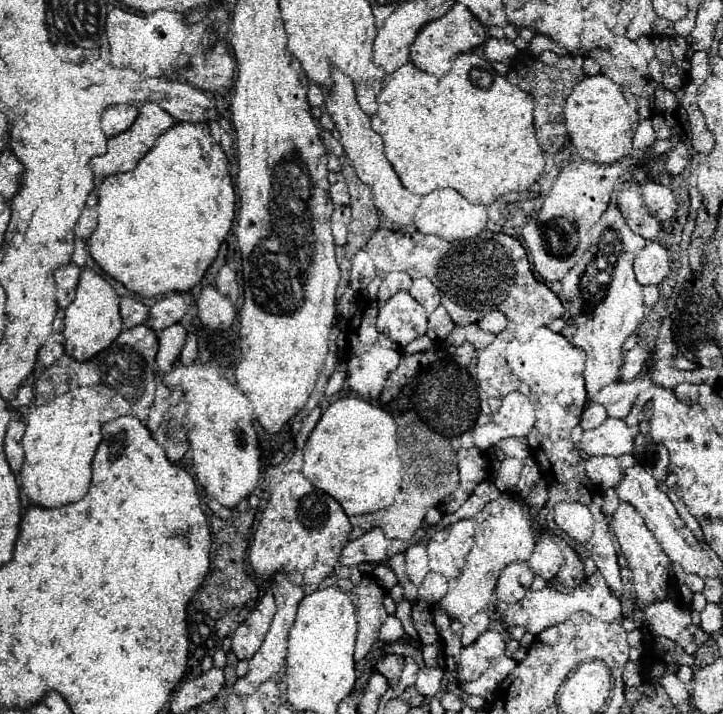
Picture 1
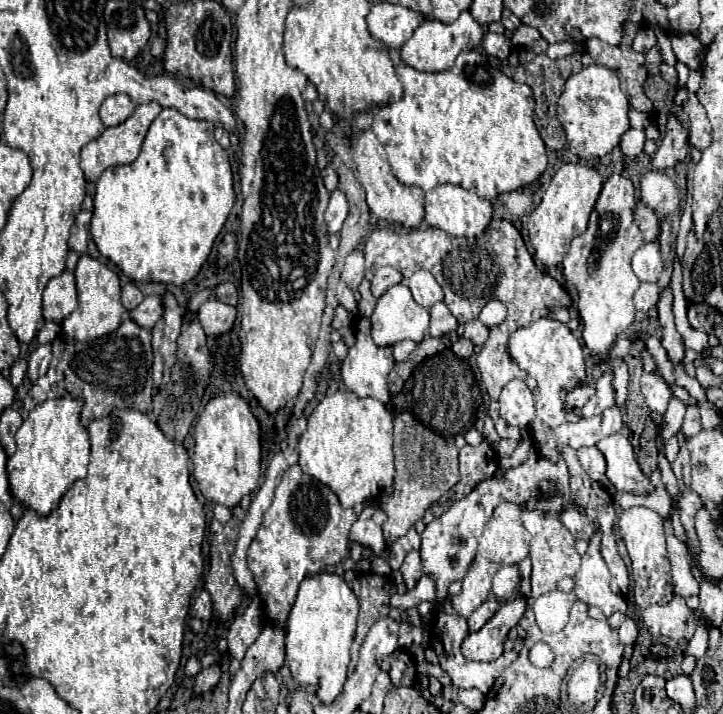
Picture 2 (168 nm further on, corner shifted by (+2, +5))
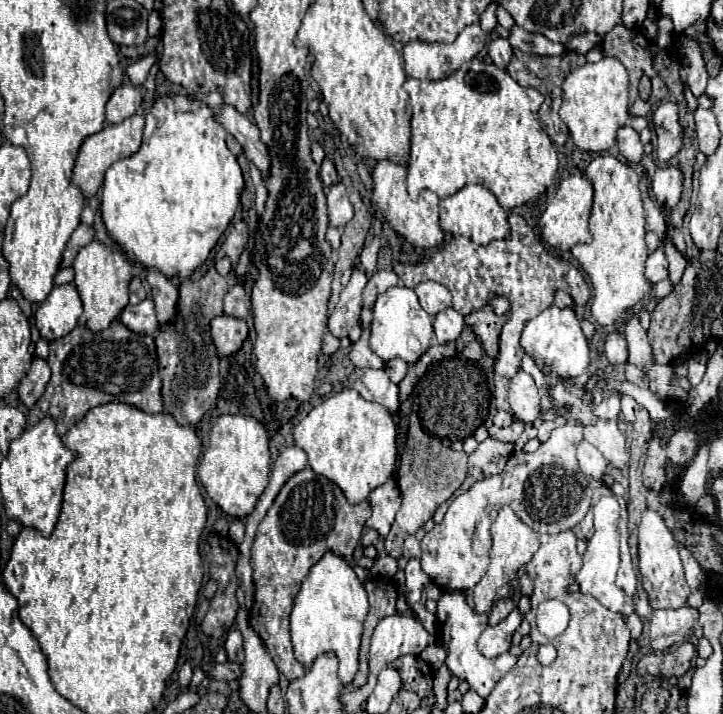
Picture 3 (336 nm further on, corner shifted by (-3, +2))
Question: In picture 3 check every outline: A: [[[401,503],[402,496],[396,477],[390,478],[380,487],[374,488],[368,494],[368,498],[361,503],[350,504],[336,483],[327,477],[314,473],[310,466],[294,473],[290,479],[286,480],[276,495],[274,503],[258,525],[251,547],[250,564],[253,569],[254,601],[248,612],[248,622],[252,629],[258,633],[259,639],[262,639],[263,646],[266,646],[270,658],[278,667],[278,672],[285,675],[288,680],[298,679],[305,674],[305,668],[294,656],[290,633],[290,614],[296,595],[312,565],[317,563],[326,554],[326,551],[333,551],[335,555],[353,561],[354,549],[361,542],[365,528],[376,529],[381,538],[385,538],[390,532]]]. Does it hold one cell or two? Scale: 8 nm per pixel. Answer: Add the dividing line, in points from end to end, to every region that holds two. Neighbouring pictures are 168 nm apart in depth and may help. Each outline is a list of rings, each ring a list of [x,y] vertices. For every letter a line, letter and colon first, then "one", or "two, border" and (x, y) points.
A: two, border (367, 498), (371, 510), (364, 523), (365, 527)

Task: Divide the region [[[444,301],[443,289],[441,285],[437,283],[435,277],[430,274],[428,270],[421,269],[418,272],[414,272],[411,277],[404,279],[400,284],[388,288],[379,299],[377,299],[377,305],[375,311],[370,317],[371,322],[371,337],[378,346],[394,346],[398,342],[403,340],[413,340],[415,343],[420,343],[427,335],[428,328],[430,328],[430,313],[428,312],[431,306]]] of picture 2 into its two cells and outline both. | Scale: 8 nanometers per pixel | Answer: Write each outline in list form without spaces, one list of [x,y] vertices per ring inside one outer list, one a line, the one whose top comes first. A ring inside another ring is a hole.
[[[421,269],[418,272],[414,272],[411,277],[404,279],[403,283],[409,287],[415,302],[422,308],[426,308],[427,311],[431,306],[444,301],[441,285],[437,283],[435,277],[428,270]]]
[[[405,283],[396,284],[377,299],[375,311],[370,317],[371,337],[378,346],[394,346],[403,340],[413,340],[420,343],[430,328],[430,313],[422,308],[409,291]]]

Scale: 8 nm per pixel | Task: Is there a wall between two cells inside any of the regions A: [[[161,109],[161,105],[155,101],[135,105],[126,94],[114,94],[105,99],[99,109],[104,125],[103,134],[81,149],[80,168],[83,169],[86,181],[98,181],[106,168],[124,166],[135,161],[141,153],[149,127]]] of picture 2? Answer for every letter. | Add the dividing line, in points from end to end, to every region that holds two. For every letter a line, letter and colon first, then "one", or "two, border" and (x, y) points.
A: two, border (136, 105), (121, 123), (104, 127)

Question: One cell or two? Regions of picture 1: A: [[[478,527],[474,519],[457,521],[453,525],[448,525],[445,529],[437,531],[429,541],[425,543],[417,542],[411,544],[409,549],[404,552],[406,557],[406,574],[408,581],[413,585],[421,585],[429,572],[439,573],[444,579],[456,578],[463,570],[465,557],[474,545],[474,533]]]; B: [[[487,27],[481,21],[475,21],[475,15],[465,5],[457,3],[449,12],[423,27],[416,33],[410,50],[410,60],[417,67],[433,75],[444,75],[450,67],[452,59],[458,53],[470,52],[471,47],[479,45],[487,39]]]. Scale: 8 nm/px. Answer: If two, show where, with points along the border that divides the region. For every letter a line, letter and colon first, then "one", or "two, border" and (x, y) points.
A: two, border (425, 543), (424, 553), (426, 556), (426, 567), (429, 571)
B: one

